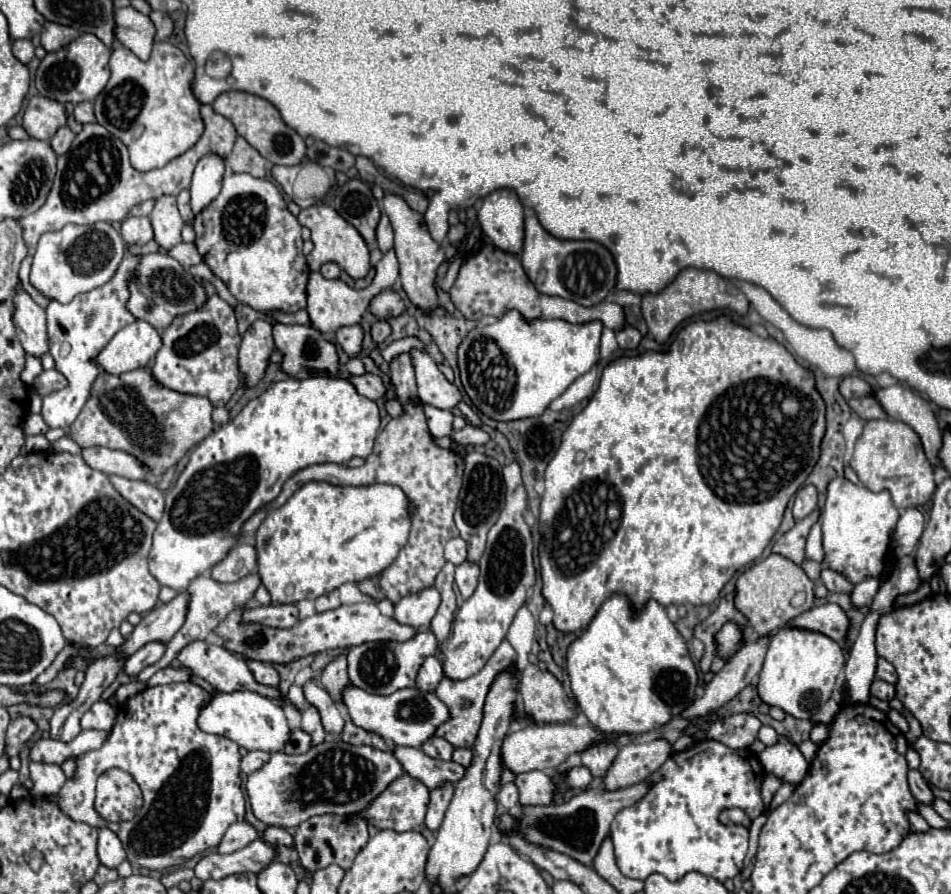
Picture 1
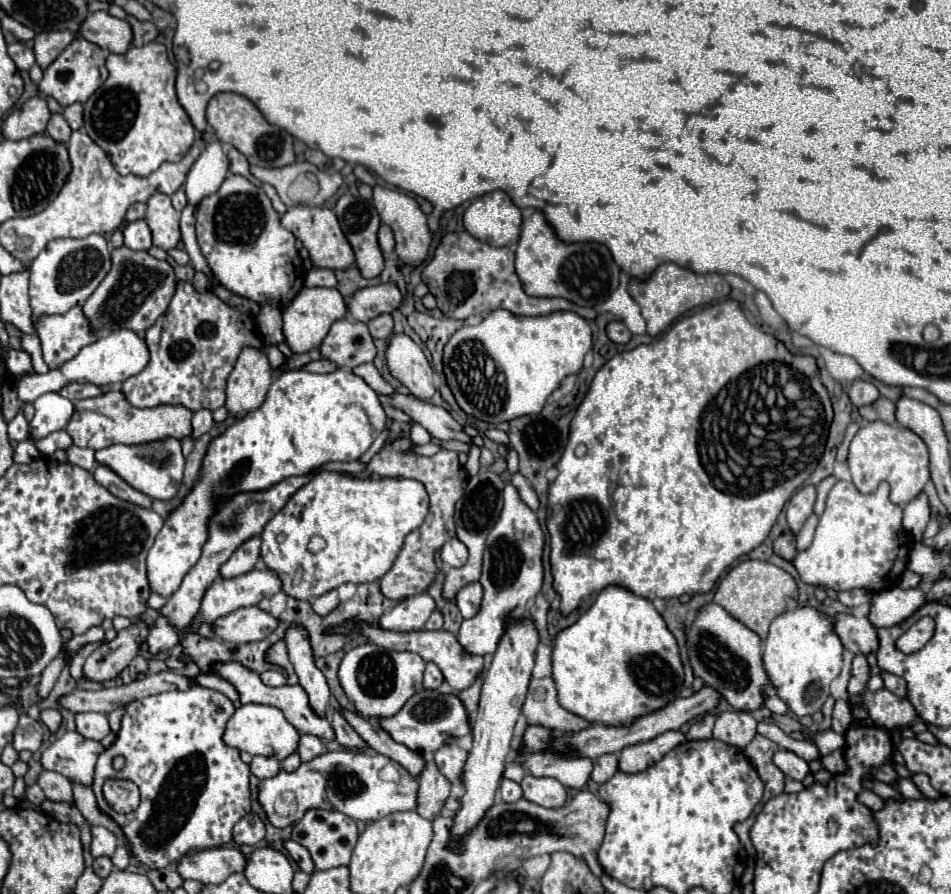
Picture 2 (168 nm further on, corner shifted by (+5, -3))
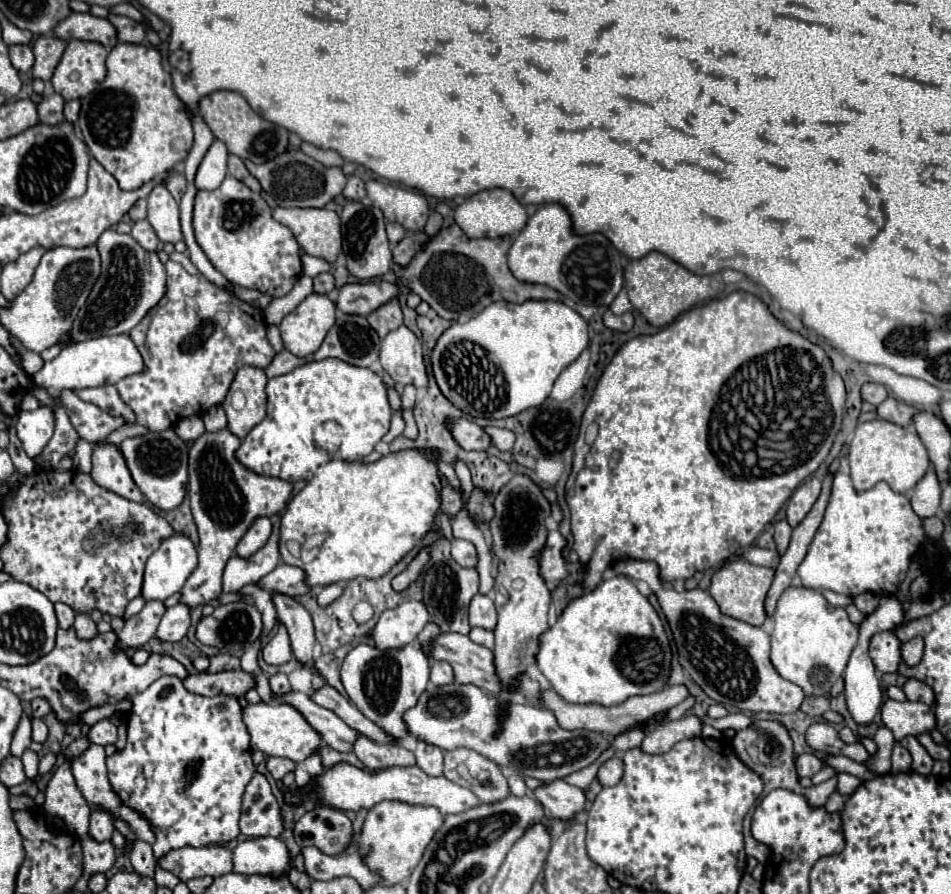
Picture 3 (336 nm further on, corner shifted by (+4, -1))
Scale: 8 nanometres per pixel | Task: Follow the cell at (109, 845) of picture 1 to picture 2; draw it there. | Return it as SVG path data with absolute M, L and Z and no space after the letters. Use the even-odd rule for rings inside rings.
M93 825L91 827L91 835L93 835L93 843L91 843L91 855L93 855L93 859L97 859L97 857L111 857L115 853L117 843L119 843L115 833L111 833L105 827Z

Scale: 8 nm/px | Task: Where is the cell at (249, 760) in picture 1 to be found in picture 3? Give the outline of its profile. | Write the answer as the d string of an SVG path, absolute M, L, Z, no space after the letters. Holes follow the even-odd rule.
M268 757L266 767L268 767L268 771L272 773L272 777L274 777L276 781L280 781L286 773L290 773L290 771L296 769L296 763L290 761L290 759L282 759L282 757Z

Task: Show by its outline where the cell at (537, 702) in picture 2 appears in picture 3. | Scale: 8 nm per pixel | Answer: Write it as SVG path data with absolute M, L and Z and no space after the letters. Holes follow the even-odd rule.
M668 685L668 687L664 687L662 691L656 691L654 695L630 697L630 699L626 699L626 701L620 703L620 705L602 707L602 705L598 705L598 703L572 705L572 703L566 703L560 695L556 695L556 691L546 689L546 691L542 693L542 705L548 707L548 709L556 715L556 719L558 719L558 723L560 723L562 729L588 729L588 731L610 733L612 737L616 737L616 735L628 731L630 727L634 727L634 725L638 725L638 723L642 723L642 721L646 721L646 719L650 719L650 717L654 717L654 715L658 715L658 713L662 713L662 711L672 709L674 705L682 703L688 695L690 695L690 693L688 693L688 689L686 689L684 685Z

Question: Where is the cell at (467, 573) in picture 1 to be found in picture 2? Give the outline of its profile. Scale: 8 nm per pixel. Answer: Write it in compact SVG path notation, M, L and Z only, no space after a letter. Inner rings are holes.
M475 581L475 583L469 583L465 585L459 593L457 593L457 607L461 611L461 615L467 619L467 617L473 617L479 609L479 603L481 603L481 595L483 595L483 589L481 585Z

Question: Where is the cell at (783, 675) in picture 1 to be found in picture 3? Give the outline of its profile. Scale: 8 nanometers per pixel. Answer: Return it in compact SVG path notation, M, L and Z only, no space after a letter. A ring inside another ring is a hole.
M788 587L774 613L772 665L776 671L800 685L806 695L828 695L836 679L846 669L850 653L858 641L858 627L848 619L846 609L832 607L820 591L806 587Z

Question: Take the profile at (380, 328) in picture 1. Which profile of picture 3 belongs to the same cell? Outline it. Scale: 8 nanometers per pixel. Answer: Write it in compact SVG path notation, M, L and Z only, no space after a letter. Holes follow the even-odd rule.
M398 297L390 299L388 303L384 303L382 307L378 307L376 311L372 311L368 315L368 323L370 323L370 327L380 337L386 337L392 329L398 329L402 325L402 309L400 309Z

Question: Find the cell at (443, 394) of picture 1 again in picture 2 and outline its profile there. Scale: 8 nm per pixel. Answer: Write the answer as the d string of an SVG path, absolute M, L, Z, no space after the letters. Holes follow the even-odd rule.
M393 335L387 347L387 365L393 377L397 377L409 391L421 401L435 395L433 369L423 349L407 335Z

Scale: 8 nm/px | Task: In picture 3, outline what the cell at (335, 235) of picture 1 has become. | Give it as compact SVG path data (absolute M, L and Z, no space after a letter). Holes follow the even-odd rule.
M276 207L272 217L286 225L298 245L312 257L334 261L342 249L340 217L330 209L284 209Z

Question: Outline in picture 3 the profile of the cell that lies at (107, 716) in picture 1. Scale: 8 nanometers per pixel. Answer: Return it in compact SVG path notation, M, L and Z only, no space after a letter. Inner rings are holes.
M104 719L104 721L98 721L96 725L92 725L92 731L88 733L88 739L96 745L102 745L102 747L114 745L116 739L118 739L118 729L116 729L114 723Z

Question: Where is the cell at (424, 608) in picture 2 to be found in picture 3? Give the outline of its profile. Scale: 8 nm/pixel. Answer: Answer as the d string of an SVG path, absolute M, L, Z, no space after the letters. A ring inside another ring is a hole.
M406 601L394 609L386 609L376 627L374 643L378 649L402 649L412 643L428 623L428 611L422 601Z

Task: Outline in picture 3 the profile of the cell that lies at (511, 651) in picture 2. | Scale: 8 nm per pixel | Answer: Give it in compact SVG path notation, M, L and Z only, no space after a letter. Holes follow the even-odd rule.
M516 473L496 495L494 495L494 519L490 519L492 533L492 553L498 561L494 579L494 603L498 609L496 635L496 669L506 685L514 685L516 675L526 671L526 667L536 659L538 635L548 627L550 609L550 589L540 575L538 555L544 547L548 529L544 519L550 517L552 507L544 497L542 487L528 475Z

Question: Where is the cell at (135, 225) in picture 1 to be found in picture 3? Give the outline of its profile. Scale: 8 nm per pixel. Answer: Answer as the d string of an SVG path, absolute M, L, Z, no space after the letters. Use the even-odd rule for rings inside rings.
M146 219L136 221L136 223L132 225L132 237L134 237L146 251L156 251L156 247L158 247L158 237L156 237L152 225L150 225Z

